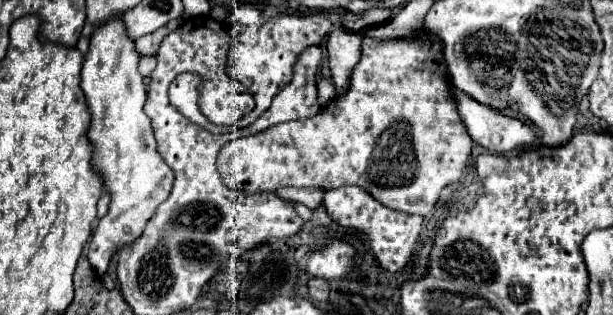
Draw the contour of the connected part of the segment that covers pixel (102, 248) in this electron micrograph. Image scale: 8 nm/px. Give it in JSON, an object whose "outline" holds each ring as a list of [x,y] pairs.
{"outline":[[[118,17],[106,21],[92,33],[90,51],[82,65],[80,87],[90,111],[88,137],[94,149],[92,169],[102,177],[104,191],[110,195],[108,213],[98,221],[88,247],[88,261],[98,275],[108,271],[110,259],[120,247],[134,243],[142,235],[156,207],[168,197],[174,181],[172,169],[156,151],[154,131],[142,109],[146,89],[138,73],[138,59],[134,41],[126,37],[126,27]]]}

